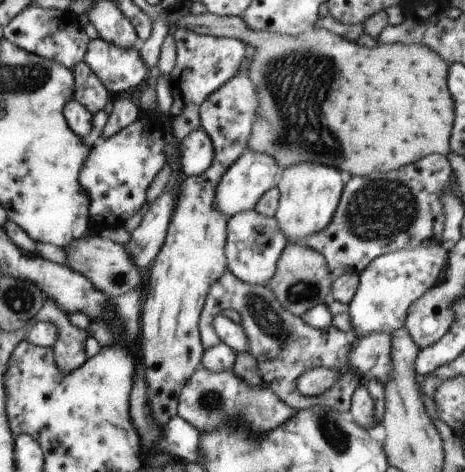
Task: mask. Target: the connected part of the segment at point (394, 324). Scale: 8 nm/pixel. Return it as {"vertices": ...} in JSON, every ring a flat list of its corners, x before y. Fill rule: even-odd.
{"vertices":[[441,244,419,246,415,250,397,250,375,258,361,274,353,300,347,306,351,318,351,332,359,340,375,332,393,334,405,326,409,304,419,300,429,288,435,286,439,274,447,266,449,252]]}

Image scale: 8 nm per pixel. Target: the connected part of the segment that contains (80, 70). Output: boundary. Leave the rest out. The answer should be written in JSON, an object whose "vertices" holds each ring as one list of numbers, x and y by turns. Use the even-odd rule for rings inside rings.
{"vertices":[[85,62,75,66,73,78,75,78,73,100,91,114,97,114,99,110,103,110,105,102,109,100,109,92]]}

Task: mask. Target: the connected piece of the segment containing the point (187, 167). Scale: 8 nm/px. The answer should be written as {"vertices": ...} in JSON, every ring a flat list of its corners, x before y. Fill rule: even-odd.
{"vertices":[[195,130,187,134,181,144,177,144,179,172,189,176,201,176,213,162,213,142,205,130]]}

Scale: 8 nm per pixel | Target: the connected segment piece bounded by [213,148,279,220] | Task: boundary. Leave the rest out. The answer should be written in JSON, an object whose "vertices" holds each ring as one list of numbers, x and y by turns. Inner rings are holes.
{"vertices":[[245,148,245,152,227,168,227,172,221,176,221,180,217,182,217,188,215,188,215,196,213,196,213,208,217,212,221,212,227,220,235,214,241,214,241,212,249,212,253,210,261,196,273,188,273,178,275,178,275,172,277,172,277,162,267,156,267,154,255,154,255,152,249,152]]}

